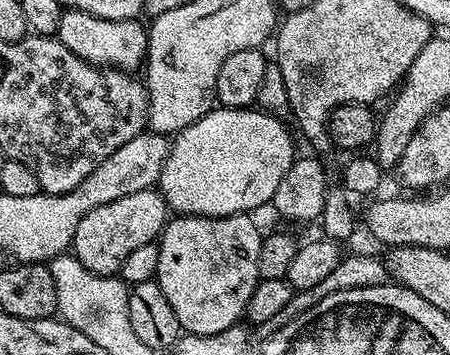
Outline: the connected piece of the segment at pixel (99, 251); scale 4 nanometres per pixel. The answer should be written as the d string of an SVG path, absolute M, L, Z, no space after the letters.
M157 190L128 193L128 197L116 197L108 205L92 209L76 225L72 254L84 265L98 275L117 276L122 270L128 253L140 249L140 245L155 242L161 236L162 228L168 222L168 208Z

